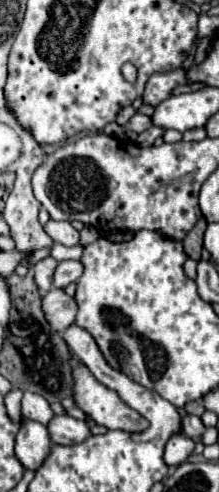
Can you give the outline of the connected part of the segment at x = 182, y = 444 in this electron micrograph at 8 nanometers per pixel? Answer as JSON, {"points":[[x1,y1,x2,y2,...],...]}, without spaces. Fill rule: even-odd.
{"points":[[175,435,167,441,163,459,167,465,179,465,179,463,187,461,187,457,193,453,193,447,195,447,193,439,189,439,185,435]]}

